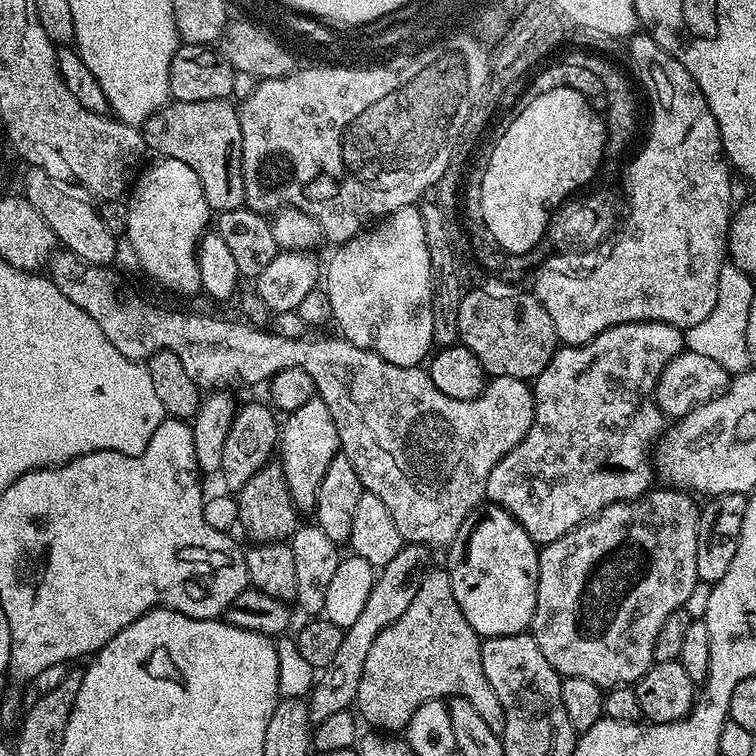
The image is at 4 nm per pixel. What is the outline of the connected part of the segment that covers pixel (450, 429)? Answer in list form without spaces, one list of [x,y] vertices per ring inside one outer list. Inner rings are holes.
[[[67,250],[53,252],[51,260],[46,265],[47,275],[54,282],[54,286],[58,286],[58,290],[62,290],[62,294],[66,294],[66,298],[70,298],[70,302],[74,302],[74,306],[86,310],[86,314],[90,314],[90,318],[94,318],[94,322],[98,322],[102,334],[106,334],[106,338],[110,338],[112,345],[120,353],[126,354],[126,358],[146,362],[150,357],[159,352],[173,352],[174,354],[178,354],[178,359],[181,360],[182,367],[186,369],[186,374],[190,374],[190,378],[194,378],[194,382],[202,390],[224,390],[232,386],[228,385],[232,383],[262,383],[261,385],[263,385],[265,382],[271,381],[272,377],[282,370],[290,370],[291,368],[306,370],[306,374],[310,374],[310,378],[314,378],[314,386],[318,395],[324,399],[326,406],[330,406],[330,414],[334,418],[334,426],[338,426],[338,438],[340,439],[340,447],[343,455],[348,456],[354,466],[354,470],[358,470],[360,481],[364,483],[364,491],[378,494],[378,498],[382,498],[382,502],[386,502],[390,514],[394,514],[394,522],[398,526],[398,534],[402,534],[404,541],[409,544],[427,544],[429,546],[435,546],[435,544],[447,546],[451,544],[453,538],[465,527],[471,512],[480,507],[482,501],[485,499],[484,491],[486,490],[486,482],[490,478],[490,470],[494,470],[494,466],[498,466],[498,462],[502,462],[502,458],[506,458],[506,454],[510,454],[510,450],[514,450],[514,446],[518,446],[518,442],[522,442],[522,438],[526,438],[526,434],[534,422],[536,400],[532,396],[532,390],[527,380],[493,376],[485,383],[484,393],[478,398],[474,398],[473,400],[446,398],[446,394],[442,394],[442,390],[438,390],[438,386],[434,386],[434,382],[428,377],[428,373],[423,367],[394,366],[394,362],[386,362],[386,358],[382,358],[365,348],[354,346],[349,340],[343,339],[336,334],[333,334],[333,336],[320,336],[324,334],[316,334],[313,335],[316,336],[313,340],[307,335],[302,338],[282,338],[277,332],[271,330],[263,332],[262,329],[256,328],[260,326],[253,326],[248,322],[235,324],[232,320],[219,320],[216,316],[195,316],[192,312],[167,312],[166,309],[159,308],[158,305],[151,304],[150,301],[143,300],[140,296],[120,296],[120,288],[116,285],[116,276],[111,272],[112,270],[108,266],[87,264],[85,260],[79,260],[73,252]]]

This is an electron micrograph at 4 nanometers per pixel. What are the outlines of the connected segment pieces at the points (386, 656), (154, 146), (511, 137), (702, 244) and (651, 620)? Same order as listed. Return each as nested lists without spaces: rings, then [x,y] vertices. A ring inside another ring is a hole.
[[[429,570],[420,578],[418,594],[414,594],[414,602],[406,609],[406,614],[382,630],[378,638],[374,638],[374,646],[370,646],[370,655],[366,657],[366,666],[362,666],[362,682],[358,682],[355,711],[359,719],[364,720],[376,730],[388,734],[396,734],[408,727],[410,718],[422,702],[430,702],[437,698],[465,696],[474,705],[474,710],[490,726],[490,730],[503,733],[506,726],[506,714],[502,710],[502,702],[498,702],[498,694],[494,694],[494,686],[486,679],[486,670],[482,670],[482,654],[480,646],[482,637],[466,622],[466,614],[458,606],[454,598],[454,586],[450,582],[447,571]]]
[[[231,99],[206,102],[172,100],[144,121],[144,147],[160,158],[186,162],[198,174],[206,202],[213,213],[245,207],[242,170],[242,126],[240,114]]]
[[[568,87],[546,90],[531,97],[527,102],[528,105],[524,104],[519,109],[519,119],[510,120],[501,131],[502,143],[494,146],[484,172],[478,176],[480,214],[490,234],[494,234],[498,246],[502,246],[505,252],[511,253],[533,251],[536,243],[545,239],[553,212],[572,193],[586,184],[591,184],[601,171],[600,159],[605,159],[608,143],[608,130],[601,113],[599,116],[592,109],[593,101],[578,90],[570,90]]]
[[[647,34],[633,35],[626,45],[628,45],[628,56],[632,59],[632,68],[636,71],[637,78],[644,83],[644,88],[648,91],[649,98],[652,99],[652,125],[648,128],[648,141],[641,146],[640,153],[633,158],[632,165],[628,168],[626,204],[627,207],[629,204],[632,209],[629,210],[628,217],[626,217],[627,212],[623,217],[622,226],[624,222],[624,229],[621,230],[620,237],[618,237],[619,232],[615,237],[615,240],[617,239],[616,245],[609,250],[608,257],[597,268],[592,268],[589,272],[584,273],[563,272],[558,265],[544,262],[539,265],[538,271],[535,273],[535,276],[537,276],[534,294],[538,298],[538,302],[546,310],[546,314],[550,314],[550,322],[554,322],[556,339],[564,346],[585,344],[598,334],[602,334],[619,324],[666,322],[681,330],[687,330],[690,326],[698,326],[698,322],[702,322],[702,318],[706,318],[709,316],[710,310],[714,310],[714,302],[718,302],[718,274],[722,270],[724,263],[726,263],[726,257],[728,256],[728,226],[731,224],[734,215],[734,203],[732,204],[733,173],[730,171],[730,165],[724,155],[724,143],[720,137],[718,122],[698,86],[698,82],[694,82],[694,78],[685,70],[682,62],[678,62],[666,50],[662,50],[662,46],[658,46],[658,42],[654,42],[652,36]]]
[[[671,486],[658,488],[645,492],[637,500],[623,500],[606,506],[606,510],[602,510],[596,516],[591,516],[586,523],[579,524],[577,528],[570,530],[570,534],[562,534],[562,538],[545,544],[539,549],[538,594],[530,635],[538,642],[538,650],[546,654],[546,662],[550,662],[550,666],[554,666],[554,670],[560,673],[561,677],[586,678],[586,682],[594,682],[601,690],[635,685],[636,681],[642,678],[642,674],[646,674],[646,670],[654,663],[654,646],[658,642],[658,630],[662,630],[666,618],[674,614],[674,610],[683,608],[690,598],[698,582],[696,555],[698,554],[698,522],[702,508],[699,503],[696,505],[691,500],[693,497],[687,491]]]

